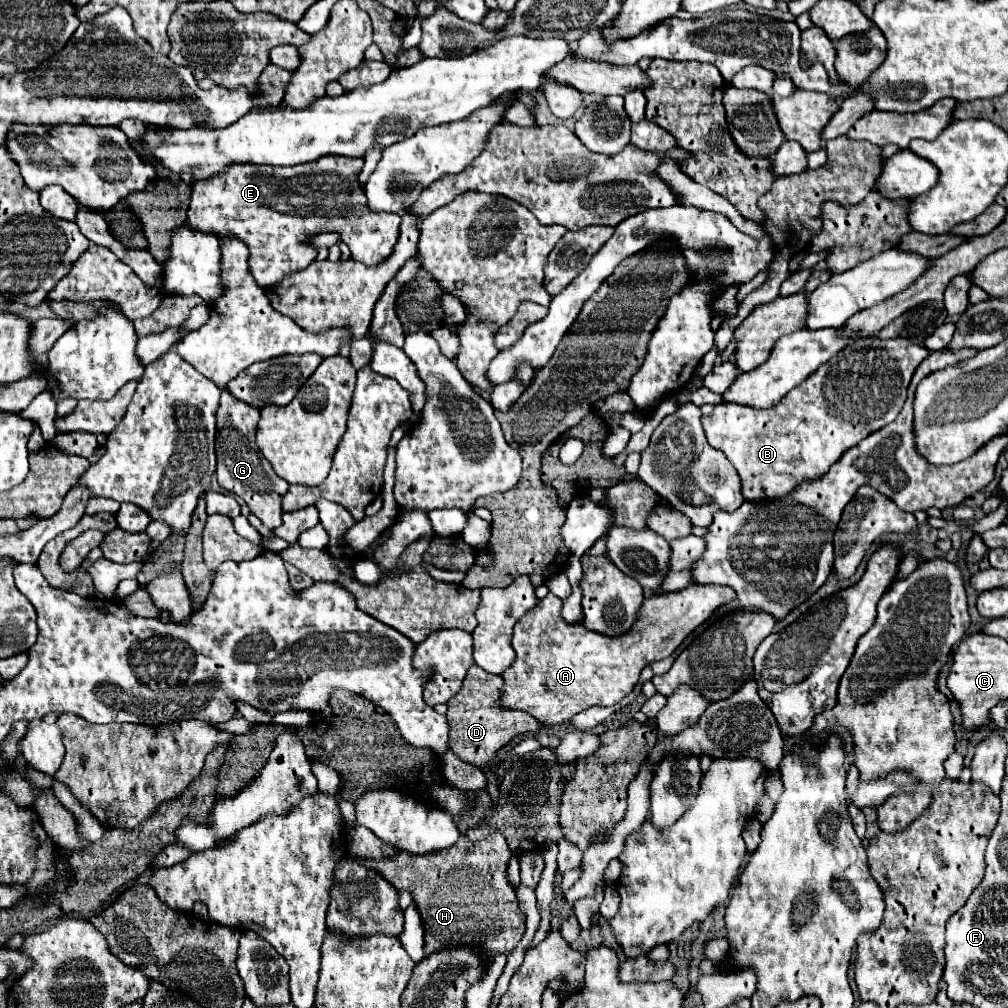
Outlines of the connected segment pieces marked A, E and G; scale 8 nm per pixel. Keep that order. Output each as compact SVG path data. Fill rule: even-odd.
M689 585L679 593L661 593L651 595L643 601L637 621L633 627L619 637L607 637L595 631L589 631L585 625L571 625L561 617L561 599L549 593L545 599L539 601L531 611L527 611L517 623L513 631L513 649L515 661L509 669L501 673L503 687L501 687L501 707L503 709L519 709L533 715L543 727L551 727L563 721L569 721L573 715L599 705L609 707L621 701L629 691L635 687L639 673L653 661L669 657L681 641L703 621L711 617L711 613L723 605L733 601L735 595L731 589L721 585Z
M323 157L319 161L313 161L311 165L295 165L295 167L283 167L283 169L275 169L275 167L269 167L269 165L233 165L231 169L227 169L227 173L223 173L223 177L215 177L211 181L201 181L201 183L197 181L197 183L193 183L193 197L191 197L191 207L189 207L189 219L187 219L187 223L189 223L189 227L193 231L199 231L199 233L213 233L217 237L239 237L249 247L249 271L251 271L255 283L259 287L271 287L271 285L279 283L285 275L301 271L311 261L315 261L317 251L307 245L307 239L313 237L313 235L317 235L317 233L325 233L325 231L339 233L339 239L343 243L347 243L347 247L351 249L351 259L361 261L365 265L377 265L383 257L391 255L395 237L399 237L401 217L399 215L391 215L391 213L373 213L367 207L365 191L363 191L359 179L357 179L359 173L361 173L361 167L363 167L363 159L351 159L351 157Z
M227 389L221 391L217 417L217 437L215 437L215 451L217 451L217 481L219 485L241 497L253 515L257 515L267 529L275 529L281 525L281 497L287 491L289 483L283 481L269 465L265 457L261 457L255 445L255 431L259 421L259 409L247 405L233 397Z

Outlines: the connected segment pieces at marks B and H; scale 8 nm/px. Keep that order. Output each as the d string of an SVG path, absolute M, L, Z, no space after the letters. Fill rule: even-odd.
M877 337L859 339L841 349L833 359L811 373L803 385L791 389L783 401L771 409L747 409L743 405L727 403L715 405L711 415L701 417L705 437L715 449L723 451L737 469L741 477L741 493L745 499L757 501L763 497L785 497L795 485L801 485L801 481L827 473L827 469L863 437L895 421L907 399L909 381L927 355L927 349L901 337L889 341L881 341Z
M491 833L489 837L481 841L467 841L465 835L459 837L457 845L451 849L441 849L439 853L427 853L421 857L407 857L407 853L389 857L389 859L363 859L353 857L359 865L365 865L367 869L377 871L381 877L385 877L399 893L409 891L413 897L413 903L421 915L423 929L425 929L425 955L431 955L435 951L451 947L473 947L481 949L483 959L487 963L493 963L497 955L509 955L521 941L525 933L525 915L519 909L515 889L507 879L507 863L511 859L511 849L507 847L507 841L501 833Z

